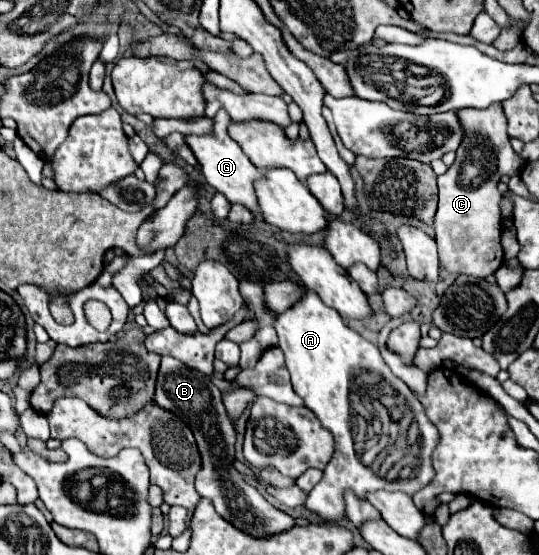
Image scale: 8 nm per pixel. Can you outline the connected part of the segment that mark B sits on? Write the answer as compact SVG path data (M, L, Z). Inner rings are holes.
M162 357L154 401L160 407L176 413L194 433L198 449L200 449L200 457L202 457L202 467L196 475L196 491L200 497L212 499L216 511L226 521L230 521L234 527L238 527L240 531L254 535L254 537L274 535L274 533L286 531L296 525L296 521L288 513L272 507L236 471L236 467L234 467L234 461L236 461L236 457L234 457L234 439L236 439L234 423L230 421L230 417L226 417L220 389L204 373L198 373L196 369L182 365L182 361L178 361L174 357Z

